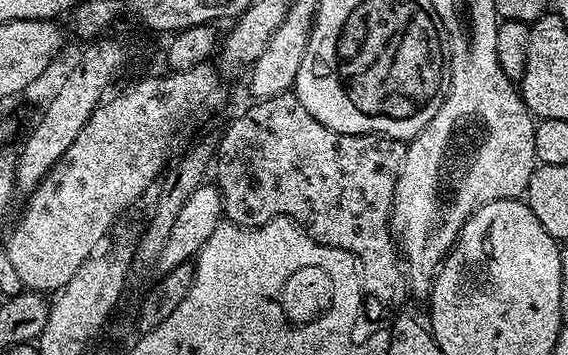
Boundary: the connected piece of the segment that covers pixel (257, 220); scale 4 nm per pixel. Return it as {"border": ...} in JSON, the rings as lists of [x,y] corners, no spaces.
{"border":[[[293,92],[263,98],[254,101],[252,104],[254,106],[250,110],[243,111],[226,128],[225,135],[221,138],[221,146],[219,142],[215,150],[215,170],[217,166],[215,185],[221,191],[223,208],[225,209],[224,217],[228,221],[234,222],[236,226],[262,226],[275,217],[289,218],[291,221],[296,222],[298,226],[308,230],[309,235],[319,244],[327,244],[331,248],[343,248],[356,256],[361,271],[361,285],[368,297],[370,294],[371,297],[378,298],[385,306],[403,305],[405,298],[410,297],[409,283],[405,277],[403,259],[397,249],[397,243],[393,241],[393,234],[389,231],[389,210],[393,206],[395,184],[405,159],[406,143],[380,134],[344,134],[343,132],[335,132],[331,128],[319,124],[319,120],[315,120],[315,116],[311,116],[311,112],[307,112],[307,108],[303,108],[303,104],[297,99],[296,93]]]}

